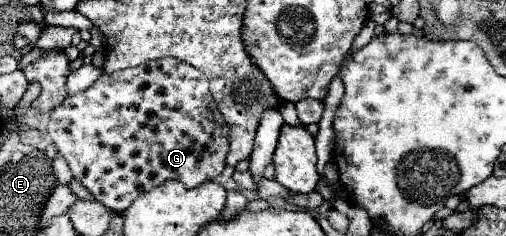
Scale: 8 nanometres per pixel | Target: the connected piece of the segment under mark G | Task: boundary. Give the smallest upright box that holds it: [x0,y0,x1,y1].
[49,58,229,212]

